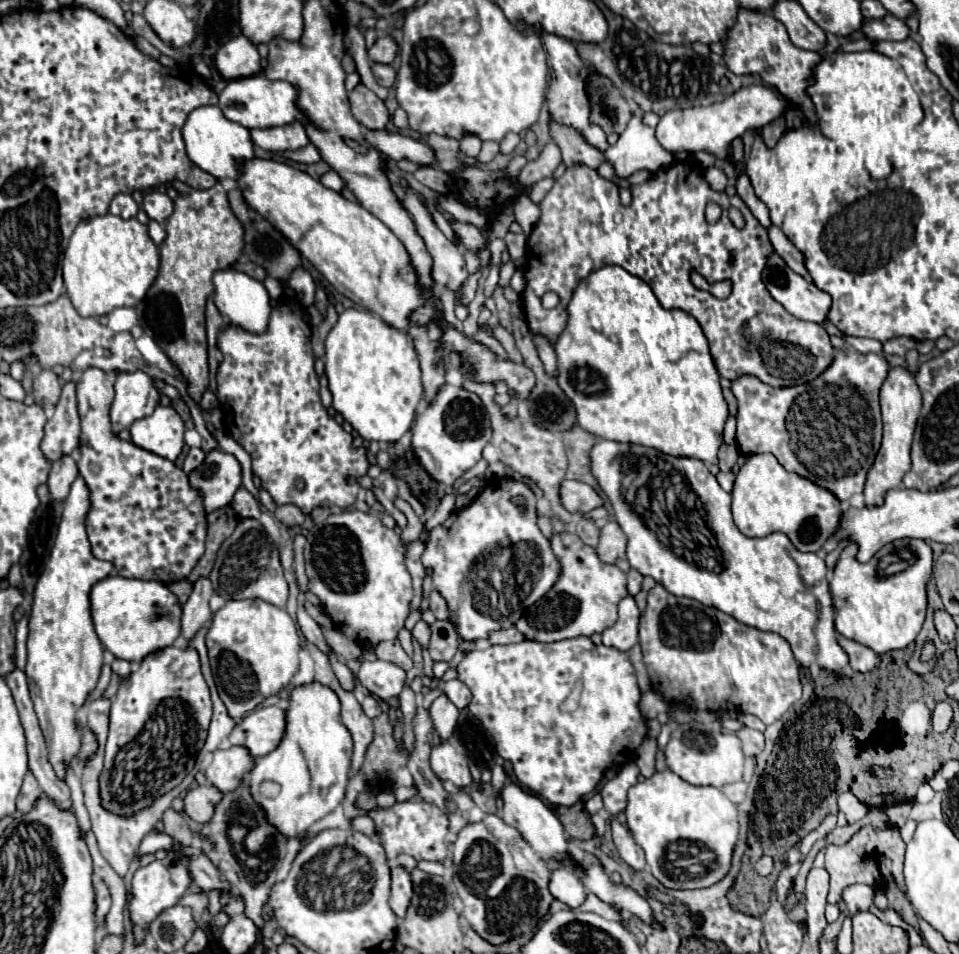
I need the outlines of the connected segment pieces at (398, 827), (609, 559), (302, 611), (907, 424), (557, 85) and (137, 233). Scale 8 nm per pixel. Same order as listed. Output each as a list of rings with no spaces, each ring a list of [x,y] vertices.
[[[406,800],[396,802],[390,808],[374,808],[368,812],[368,816],[376,822],[380,842],[386,850],[388,860],[394,860],[398,854],[410,854],[416,860],[434,860],[444,862],[450,844],[446,842],[448,834],[448,816],[438,808],[424,800]]]
[[[610,520],[602,528],[600,544],[596,546],[596,552],[598,552],[602,562],[614,564],[624,572],[630,570],[628,560],[626,560],[626,538],[624,538],[624,532],[620,530],[620,526],[614,520]]]
[[[300,598],[300,604],[298,604],[298,626],[300,626],[300,630],[302,630],[302,634],[306,636],[306,640],[308,642],[312,642],[312,644],[316,644],[322,652],[326,652],[326,640],[324,640],[324,636],[322,636],[322,630],[320,630],[320,626],[316,624],[316,620],[306,612],[306,608],[304,608],[304,598]]]
[[[906,366],[890,368],[890,372],[880,388],[880,406],[882,406],[884,438],[882,438],[880,454],[876,456],[876,462],[874,462],[872,470],[868,472],[868,482],[864,488],[866,506],[872,506],[872,502],[880,502],[880,494],[884,494],[884,490],[900,486],[902,476],[910,470],[910,444],[912,444],[912,434],[916,428],[918,414],[922,408],[922,394],[916,384],[914,372],[910,372]]]
[[[540,32],[540,40],[546,48],[546,54],[548,54],[548,66],[550,66],[550,72],[552,72],[552,82],[550,82],[550,88],[548,88],[548,110],[550,110],[550,116],[560,122],[560,124],[566,124],[566,126],[576,126],[580,130],[580,134],[586,138],[588,144],[596,146],[598,150],[606,150],[608,148],[608,142],[606,142],[606,134],[598,128],[598,126],[592,126],[588,122],[588,98],[584,94],[584,74],[588,74],[588,68],[582,64],[576,48],[572,46],[570,40],[562,38],[562,36],[556,36],[556,34],[550,34],[550,32]]]
[[[114,214],[92,216],[80,222],[80,226],[76,226],[70,238],[70,244],[64,252],[64,266],[62,266],[66,294],[80,316],[102,316],[112,312],[114,308],[136,306],[144,298],[152,282],[156,280],[158,270],[160,270],[160,252],[158,252],[158,246],[148,236],[148,228],[140,224],[136,218],[124,220]]]

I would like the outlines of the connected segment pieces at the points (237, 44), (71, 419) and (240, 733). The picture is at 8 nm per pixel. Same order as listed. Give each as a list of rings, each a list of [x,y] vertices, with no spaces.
[[[232,38],[232,42],[226,42],[214,58],[214,64],[224,80],[236,80],[258,74],[260,68],[260,56],[256,46],[246,38]]]
[[[74,382],[64,384],[62,396],[56,404],[54,416],[44,426],[42,454],[48,462],[56,462],[62,456],[68,456],[80,440],[80,418],[76,410],[76,392]]]
[[[280,706],[258,708],[248,714],[230,734],[234,746],[246,746],[250,756],[260,758],[272,752],[284,736],[284,710]]]

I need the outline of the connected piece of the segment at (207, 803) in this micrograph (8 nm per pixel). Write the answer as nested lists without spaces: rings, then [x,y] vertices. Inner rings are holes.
[[[204,784],[204,786],[196,786],[194,790],[190,790],[184,796],[184,812],[200,824],[206,824],[216,808],[216,802],[220,802],[222,794],[212,786],[212,784]]]

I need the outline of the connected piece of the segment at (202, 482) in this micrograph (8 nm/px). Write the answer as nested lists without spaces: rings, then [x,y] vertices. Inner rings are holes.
[[[222,450],[208,452],[206,460],[188,478],[190,486],[202,494],[206,514],[228,506],[242,482],[238,460]]]

